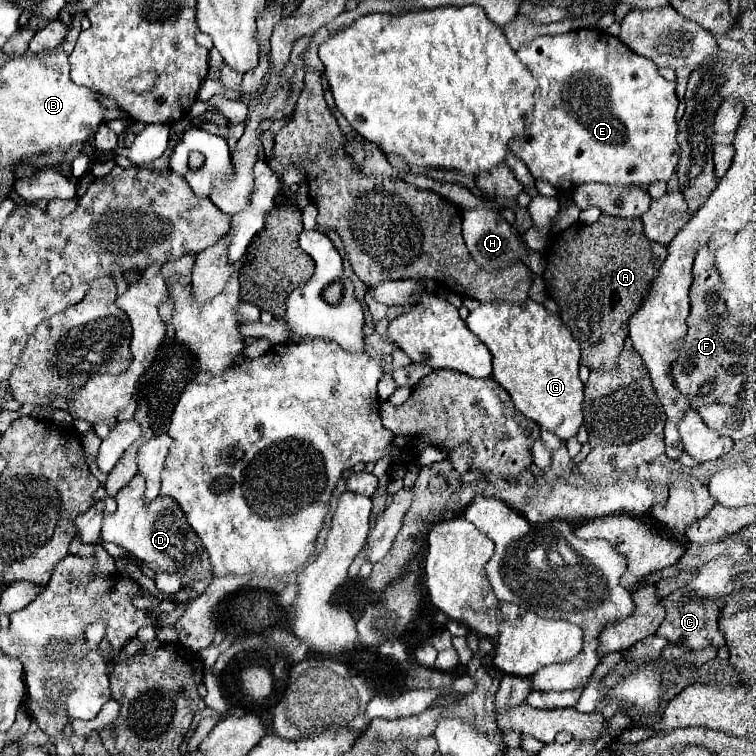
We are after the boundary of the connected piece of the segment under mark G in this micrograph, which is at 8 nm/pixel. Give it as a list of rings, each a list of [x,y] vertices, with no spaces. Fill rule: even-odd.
[[[526,300],[522,304],[508,302],[484,302],[476,310],[472,310],[466,318],[468,328],[488,346],[492,354],[492,378],[508,390],[514,408],[534,420],[540,428],[554,432],[562,440],[568,440],[578,434],[582,426],[582,400],[584,400],[584,384],[578,378],[578,362],[580,348],[572,338],[570,330],[558,320],[556,314],[548,314],[542,304],[534,300]]]

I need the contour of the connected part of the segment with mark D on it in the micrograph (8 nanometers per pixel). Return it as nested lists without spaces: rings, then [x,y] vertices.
[[[136,474],[114,498],[118,508],[114,514],[106,516],[102,526],[104,542],[114,542],[122,546],[130,556],[140,562],[154,562],[156,566],[180,566],[180,574],[202,576],[202,580],[212,580],[212,566],[208,552],[204,550],[198,534],[186,522],[186,516],[178,502],[170,496],[160,496],[154,502],[144,500],[146,480]]]

